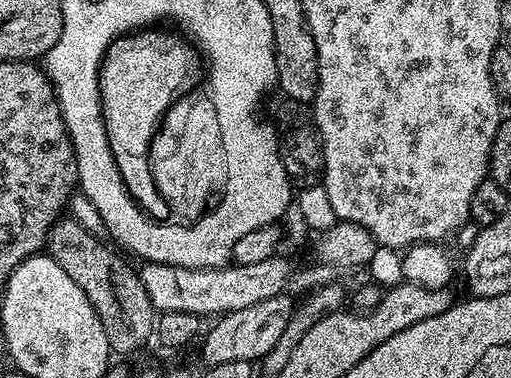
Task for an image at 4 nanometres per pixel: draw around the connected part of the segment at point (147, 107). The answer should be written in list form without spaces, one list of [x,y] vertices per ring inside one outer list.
[[[152,26],[116,37],[104,51],[104,60],[100,64],[100,109],[104,115],[110,154],[114,154],[118,174],[133,202],[145,216],[156,222],[167,221],[164,219],[169,219],[170,213],[168,203],[154,182],[148,157],[150,146],[169,106],[186,86],[193,83],[196,56],[198,60],[197,49],[183,35],[175,36],[172,32],[160,30]]]

